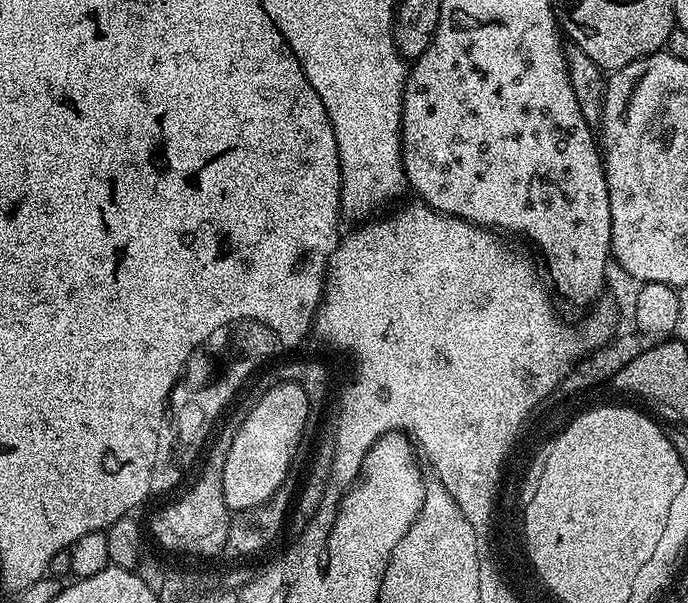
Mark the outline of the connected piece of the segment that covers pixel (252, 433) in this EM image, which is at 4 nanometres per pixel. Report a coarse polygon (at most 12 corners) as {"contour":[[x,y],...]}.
{"contour":[[267,389],[222,470],[233,513],[262,506],[297,459],[311,404]]}

